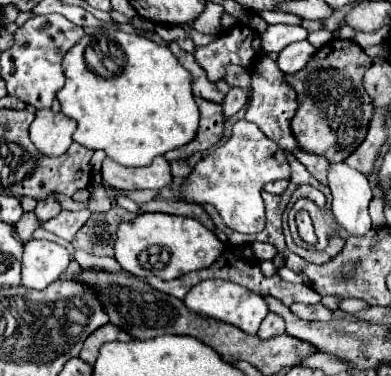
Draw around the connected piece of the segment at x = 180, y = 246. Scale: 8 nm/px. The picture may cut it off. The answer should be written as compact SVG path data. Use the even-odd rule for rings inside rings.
M140 214L132 222L124 222L116 230L116 260L118 264L140 278L158 276L174 280L194 270L212 266L222 254L222 242L214 232L202 226L194 218L170 216L170 214ZM160 246L160 248L154 248Z

